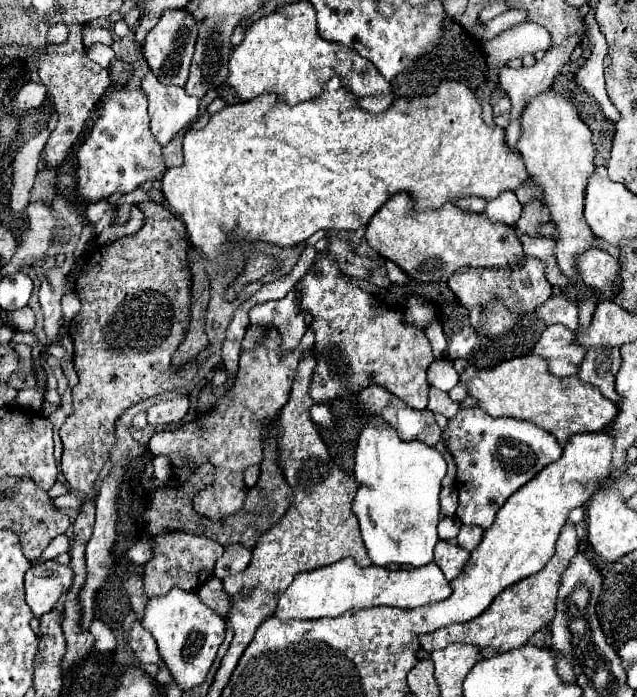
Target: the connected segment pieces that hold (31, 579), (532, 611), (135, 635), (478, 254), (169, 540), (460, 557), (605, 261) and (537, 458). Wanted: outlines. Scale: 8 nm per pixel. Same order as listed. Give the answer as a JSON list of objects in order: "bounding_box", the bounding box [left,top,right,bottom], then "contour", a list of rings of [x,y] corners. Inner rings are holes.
[{"bounding_box":[26,560,74,616],"contour":[[[56,560],[32,564],[26,572],[26,602],[34,616],[50,612],[60,596],[72,586],[74,572],[70,566],[62,566]]]},{"bounding_box":[418,524,578,652],"contour":[[[566,524],[562,528],[562,532],[560,532],[558,542],[556,542],[556,552],[554,552],[552,560],[540,572],[536,572],[536,574],[516,582],[516,586],[510,586],[504,592],[500,592],[500,596],[478,618],[474,618],[474,620],[470,620],[466,624],[444,626],[444,628],[440,628],[440,630],[436,630],[432,634],[420,634],[418,640],[420,640],[422,648],[426,652],[434,652],[434,650],[444,648],[448,644],[462,642],[462,644],[474,644],[478,650],[494,648],[494,650],[506,652],[506,650],[512,650],[512,648],[518,648],[518,646],[526,644],[534,632],[544,628],[554,618],[560,580],[562,580],[562,574],[568,568],[570,558],[576,552],[578,552],[576,530],[574,530],[574,526]]]},{"bounding_box":[128,618,162,666],"contour":[[[142,618],[134,620],[128,644],[132,646],[132,650],[140,662],[152,662],[156,666],[162,666],[162,658],[156,650],[156,642],[152,640],[152,634],[142,628]]]},{"bounding_box":[366,194,524,282],"contour":[[[394,194],[368,222],[366,240],[372,250],[398,264],[418,282],[446,282],[454,272],[466,266],[504,268],[524,256],[522,244],[510,226],[492,222],[484,214],[464,212],[454,202],[446,202],[432,212],[416,212],[412,204],[410,194]]]},{"bounding_box":[144,534,224,596],"contour":[[[160,534],[154,538],[154,558],[144,566],[144,590],[148,596],[166,594],[170,588],[180,586],[186,590],[198,588],[198,578],[204,582],[212,578],[214,564],[222,556],[224,548],[208,538],[198,538],[192,534]]]},{"bounding_box":[434,540,470,580],"contour":[[[440,540],[434,548],[434,562],[444,572],[446,580],[454,580],[460,574],[460,570],[464,568],[464,564],[468,562],[468,558],[470,558],[470,552],[460,548],[454,542]]]},{"bounding_box":[576,248,618,296],"contour":[[[590,248],[576,256],[576,270],[584,284],[600,290],[604,296],[612,294],[612,282],[618,276],[618,268],[618,260],[598,248]]]},{"bounding_box":[442,406,564,528],"contour":[[[478,406],[462,408],[454,418],[450,418],[442,430],[442,440],[446,442],[446,448],[454,456],[458,468],[456,518],[466,526],[480,528],[488,528],[498,508],[564,452],[552,434],[540,430],[532,422],[492,418]]]}]

